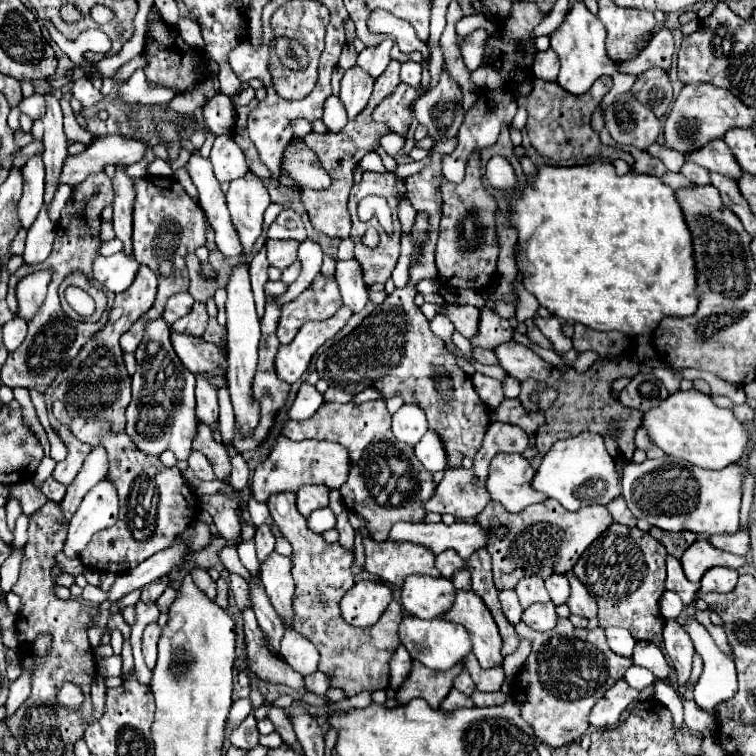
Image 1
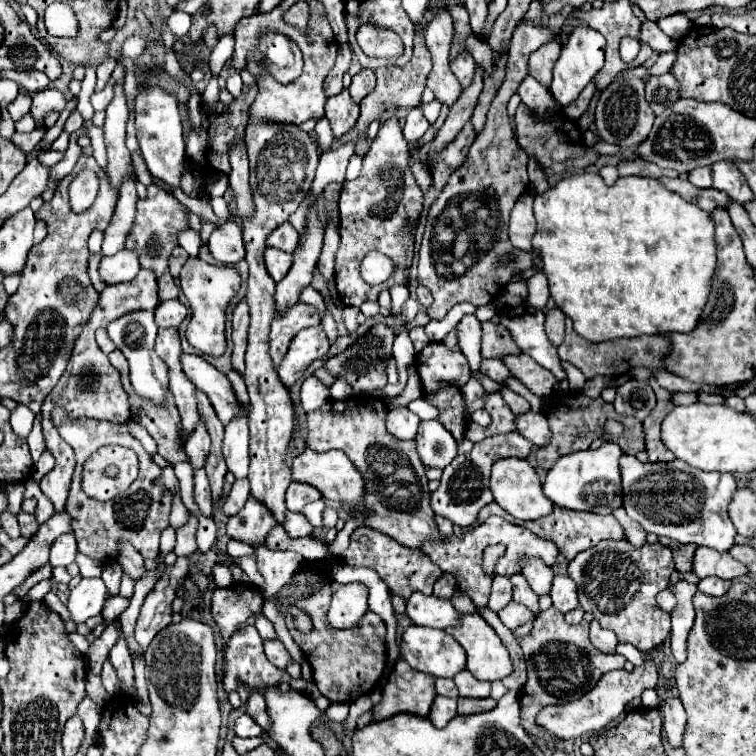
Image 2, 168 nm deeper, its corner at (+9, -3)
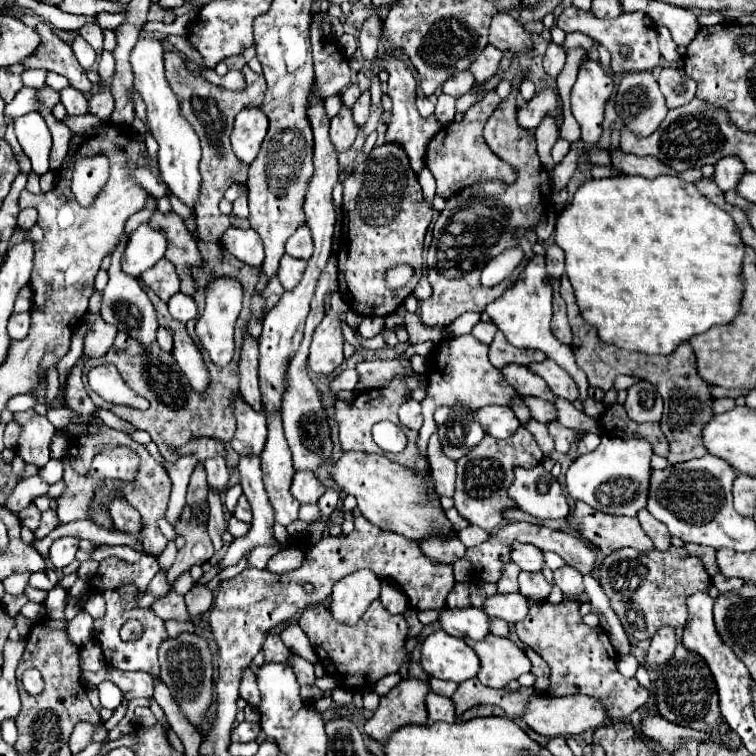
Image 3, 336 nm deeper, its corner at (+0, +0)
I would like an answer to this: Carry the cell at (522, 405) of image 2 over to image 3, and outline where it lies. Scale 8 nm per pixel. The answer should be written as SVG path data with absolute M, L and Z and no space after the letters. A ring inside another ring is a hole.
M524 399L526 401L526 405L528 405L528 409L532 411L532 417L536 419L536 421L542 421L542 423L550 423L550 421L556 421L558 419L558 411L556 411L556 407L552 405L552 403L548 403L548 401L542 401L542 399Z

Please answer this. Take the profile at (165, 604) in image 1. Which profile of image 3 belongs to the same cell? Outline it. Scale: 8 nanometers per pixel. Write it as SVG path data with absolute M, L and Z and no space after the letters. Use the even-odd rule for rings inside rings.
M170 591L166 597L162 597L160 601L156 601L152 605L154 613L162 619L176 619L176 621L190 621L190 613L186 609L184 597L178 595L176 591Z

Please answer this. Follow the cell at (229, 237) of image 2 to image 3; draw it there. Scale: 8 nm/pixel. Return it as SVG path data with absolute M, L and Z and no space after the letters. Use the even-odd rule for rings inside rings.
M236 229L224 233L222 245L236 259L264 259L264 245L260 235L254 229Z

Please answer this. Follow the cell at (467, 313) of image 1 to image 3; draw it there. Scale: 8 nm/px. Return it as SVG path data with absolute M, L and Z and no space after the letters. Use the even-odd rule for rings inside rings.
M478 323L478 325L474 327L472 335L474 335L478 341L490 345L492 339L494 339L494 335L496 335L496 329L494 329L494 325L490 325L490 323Z

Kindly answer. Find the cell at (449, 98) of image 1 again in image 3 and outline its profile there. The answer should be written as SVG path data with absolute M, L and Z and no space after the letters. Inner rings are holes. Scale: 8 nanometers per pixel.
M460 71L460 73L454 73L442 87L444 87L444 93L452 95L452 97L462 97L464 93L468 93L472 87L474 87L474 75L470 71Z

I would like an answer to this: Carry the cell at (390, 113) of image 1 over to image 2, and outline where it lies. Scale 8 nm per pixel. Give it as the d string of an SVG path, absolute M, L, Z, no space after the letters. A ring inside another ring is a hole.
M391 116L389 120L385 120L381 124L379 134L371 144L371 150L363 158L361 174L353 182L343 182L343 190L341 190L341 200L339 200L341 244L339 244L339 252L337 252L337 258L335 258L335 280L337 280L337 290L339 290L339 296L341 296L341 302L345 306L361 306L365 300L377 300L377 294L381 290L391 288L393 284L403 284L405 282L405 272L401 274L401 264L403 266L409 264L407 260L411 260L411 256L413 256L413 240L405 240L405 220L409 216L417 216L417 212L421 212L421 210L423 210L423 192L417 186L417 182L411 174L411 168L409 168L407 140L403 138L403 128L401 128L399 120L395 116ZM373 248L387 254L393 260L393 266L395 266L393 276L387 282L377 284L377 286L367 284L359 274L361 260Z

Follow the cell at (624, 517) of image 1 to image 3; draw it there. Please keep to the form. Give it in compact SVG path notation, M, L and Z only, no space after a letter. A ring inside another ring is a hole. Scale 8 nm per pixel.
M642 509L638 513L638 521L642 523L642 529L646 531L646 535L650 535L650 539L654 541L654 547L658 551L666 551L670 547L670 533L668 533L668 527L662 525L660 521L656 521L650 513L646 513L646 509Z

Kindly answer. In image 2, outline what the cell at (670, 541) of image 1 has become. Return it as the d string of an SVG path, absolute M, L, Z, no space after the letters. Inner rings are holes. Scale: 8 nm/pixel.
M659 538L661 544L669 546L673 550L673 562L675 562L675 570L677 572L689 572L691 568L691 562L693 562L693 552L695 552L695 544L679 544L675 540L669 540L669 538Z

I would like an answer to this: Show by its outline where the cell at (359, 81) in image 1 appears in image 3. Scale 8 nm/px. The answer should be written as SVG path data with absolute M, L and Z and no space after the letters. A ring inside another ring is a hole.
M342 105L340 113L336 117L332 117L332 125L330 125L330 141L332 141L334 149L338 153L348 151L356 139L356 133L358 133L358 127L354 125L352 111Z

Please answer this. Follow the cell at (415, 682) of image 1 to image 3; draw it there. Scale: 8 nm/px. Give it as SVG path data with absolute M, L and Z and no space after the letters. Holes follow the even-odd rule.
M404 679L398 687L380 699L372 719L364 723L364 733L384 745L388 737L400 727L426 725L428 713L424 697L428 691L428 685L422 681Z

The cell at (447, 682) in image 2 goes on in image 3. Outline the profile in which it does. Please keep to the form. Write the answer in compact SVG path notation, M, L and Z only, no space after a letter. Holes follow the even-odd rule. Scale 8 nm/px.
M434 677L428 679L428 685L430 685L430 691L434 691L434 693L438 693L438 695L442 695L442 697L452 697L452 693L454 693L456 687L458 687L458 685L454 685L452 681L438 681L438 679L434 679Z

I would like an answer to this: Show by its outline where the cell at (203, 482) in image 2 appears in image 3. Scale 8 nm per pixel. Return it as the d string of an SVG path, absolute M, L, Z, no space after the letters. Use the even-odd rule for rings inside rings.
M208 493L208 503L210 503L210 517L208 517L208 533L210 539L214 543L214 549L220 551L224 541L222 535L226 531L226 521L224 521L224 509L222 509L222 501L216 493Z

